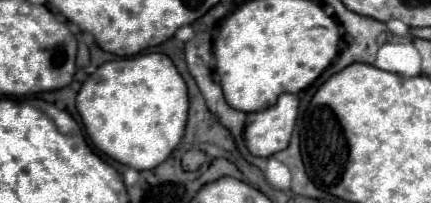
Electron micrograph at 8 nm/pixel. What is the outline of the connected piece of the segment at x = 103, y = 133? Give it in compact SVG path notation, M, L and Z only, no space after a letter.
M151 52L101 64L81 86L77 110L97 150L135 170L151 170L165 162L181 142L189 96L169 56Z

